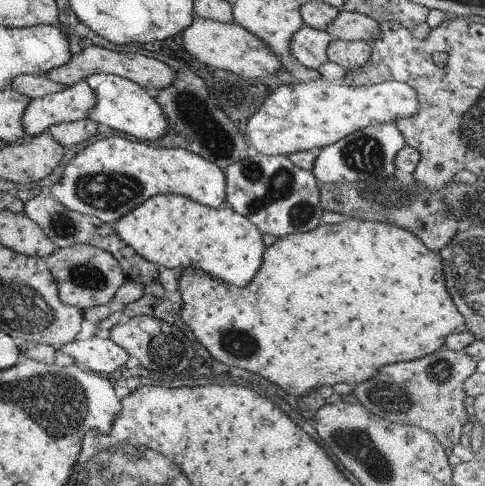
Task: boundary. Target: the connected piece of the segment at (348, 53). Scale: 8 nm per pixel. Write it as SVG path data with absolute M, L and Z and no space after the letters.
M332 40L328 45L327 55L347 72L363 67L370 58L371 45L364 41Z

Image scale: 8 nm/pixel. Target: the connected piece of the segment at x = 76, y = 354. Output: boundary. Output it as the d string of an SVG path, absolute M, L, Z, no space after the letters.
M97 336L88 339L75 338L60 348L74 358L75 364L84 364L87 369L98 374L124 370L129 357L128 352L112 342L112 339Z

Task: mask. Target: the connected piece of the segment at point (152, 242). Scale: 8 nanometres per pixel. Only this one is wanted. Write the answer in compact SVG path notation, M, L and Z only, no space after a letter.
M159 194L139 204L112 226L119 239L159 268L179 272L192 267L228 284L245 287L262 266L261 232L247 217L226 205L212 208L182 195Z

